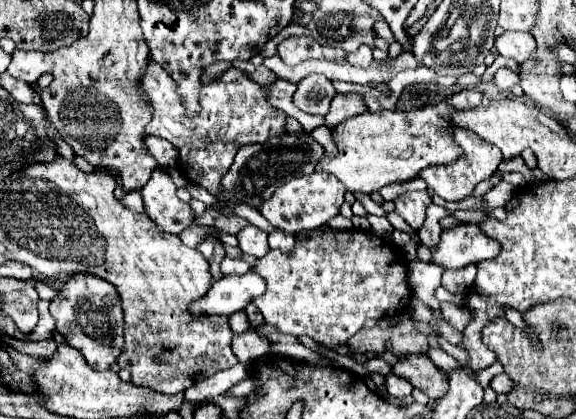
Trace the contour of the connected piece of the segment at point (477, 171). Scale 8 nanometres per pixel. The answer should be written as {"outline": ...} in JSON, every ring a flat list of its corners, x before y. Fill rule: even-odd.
{"outline":[[454,129,452,135,454,135,454,141,462,147,464,155,462,155,458,161,450,163,450,165,426,167,424,171,420,171,420,177,422,177,422,179,428,183,428,187,430,187,436,195,440,195,444,201,462,201,462,199,466,199,466,197,470,195,470,191,474,189,476,183,480,183,480,181,484,181,484,179,490,179,490,177,496,173,496,169,498,169,498,165,500,165,500,161,502,161,502,153,500,153,498,147,494,147,490,141,480,139,474,131]]}

